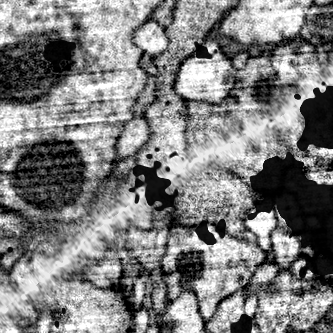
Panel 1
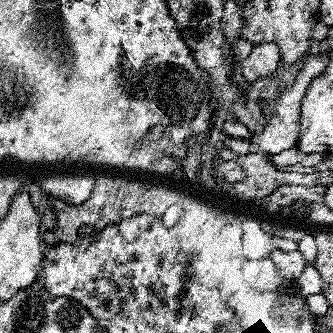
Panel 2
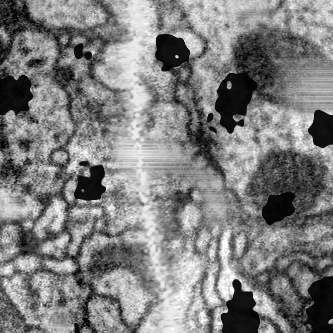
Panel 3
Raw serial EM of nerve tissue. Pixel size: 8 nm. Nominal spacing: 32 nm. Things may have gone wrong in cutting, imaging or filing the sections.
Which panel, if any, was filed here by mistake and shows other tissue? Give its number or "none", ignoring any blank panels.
none

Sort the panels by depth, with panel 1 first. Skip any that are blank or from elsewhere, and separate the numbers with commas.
1, 2, 3

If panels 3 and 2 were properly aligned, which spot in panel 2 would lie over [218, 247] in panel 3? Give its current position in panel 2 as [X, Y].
[241, 152]

